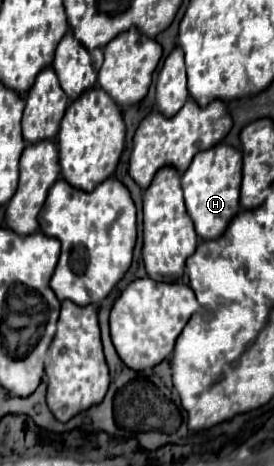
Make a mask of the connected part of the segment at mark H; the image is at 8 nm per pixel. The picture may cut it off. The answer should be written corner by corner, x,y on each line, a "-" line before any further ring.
216,144
214,148
208,148
204,152
198,152
198,156
194,156
192,164
182,174
182,190
184,190
188,216
192,218
196,234
200,238
212,240
222,236
228,222
240,210
238,194
240,194
241,181
242,154
234,146

